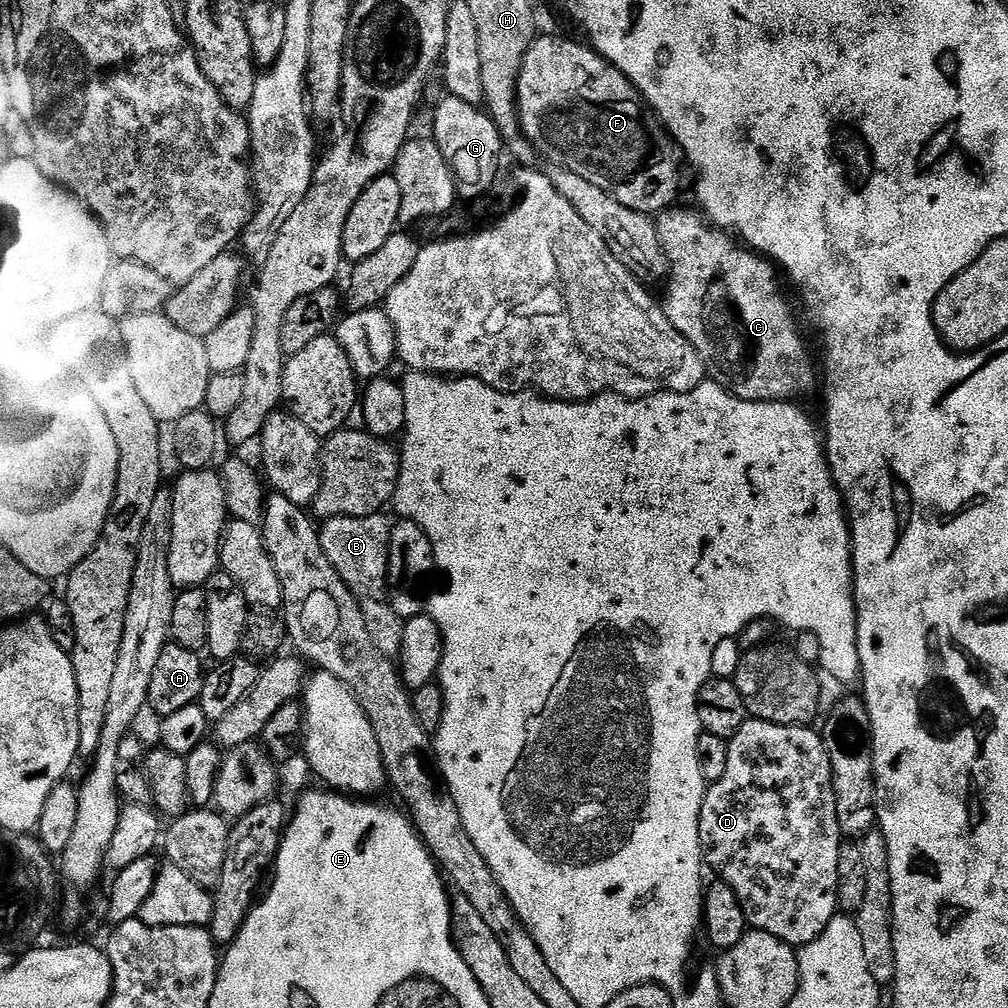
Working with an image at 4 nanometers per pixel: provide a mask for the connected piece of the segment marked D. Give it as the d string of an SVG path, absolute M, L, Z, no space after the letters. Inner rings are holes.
M749 719L728 741L728 761L726 762L726 774L722 778L707 785L700 811L700 845L704 851L704 859L707 867L712 868L719 876L738 894L738 902L744 911L744 917L748 919L749 925L757 932L774 934L782 942L791 944L799 950L804 945L814 942L826 926L838 914L838 858L840 857L840 846L842 837L838 826L838 814L836 813L836 795L834 794L834 782L832 781L832 763L828 748L824 744L823 735L815 732L812 726L782 726L771 724L765 720Z

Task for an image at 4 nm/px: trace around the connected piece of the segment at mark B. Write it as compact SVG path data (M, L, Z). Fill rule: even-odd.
M384 514L339 516L323 521L318 529L322 550L361 607L374 645L382 654L396 658L402 650L404 621L394 614L394 606L388 600L388 547L392 524L386 517Z

